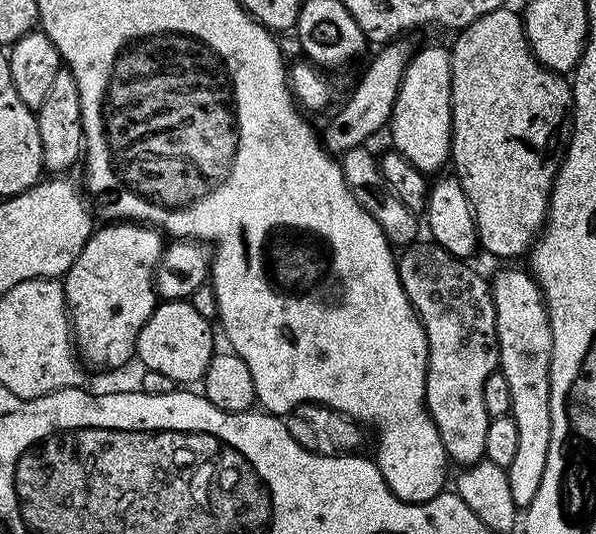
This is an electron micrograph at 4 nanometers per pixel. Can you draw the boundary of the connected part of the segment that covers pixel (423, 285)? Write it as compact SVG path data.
M417 241L399 255L400 283L419 318L428 341L428 375L424 389L424 405L442 436L444 451L457 467L467 468L485 461L486 428L489 416L482 391L486 388L486 376L497 373L500 364L496 309L487 281L483 282L461 259L455 258L441 246L431 241Z

